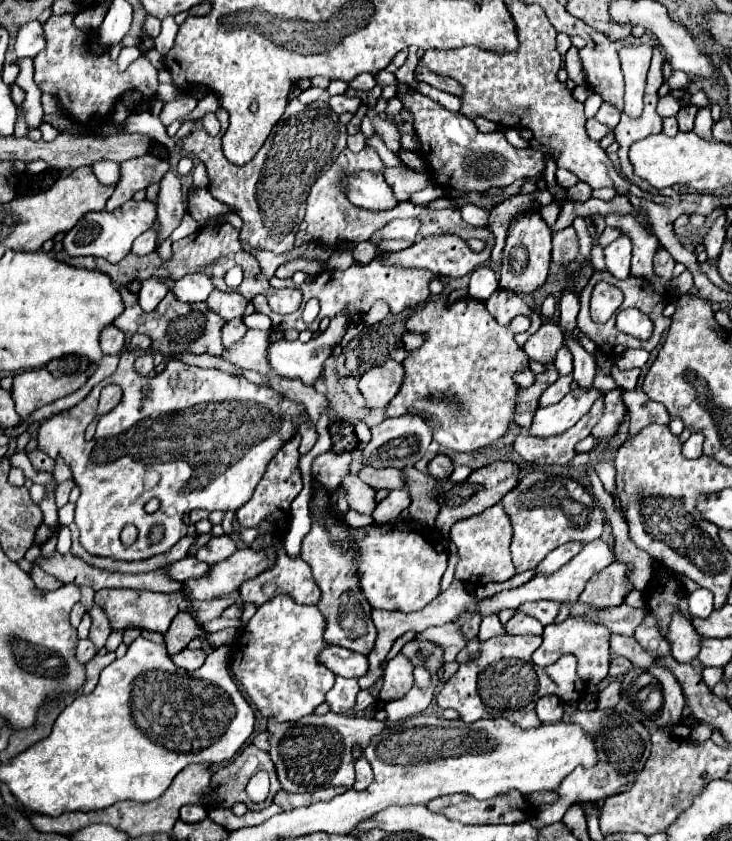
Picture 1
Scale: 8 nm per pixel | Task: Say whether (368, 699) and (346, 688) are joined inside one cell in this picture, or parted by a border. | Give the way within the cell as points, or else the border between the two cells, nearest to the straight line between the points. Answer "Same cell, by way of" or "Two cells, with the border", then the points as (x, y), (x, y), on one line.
Two cells, with the border (348, 715), (351, 709), (355, 707), (356, 696), (360, 692), (360, 689)

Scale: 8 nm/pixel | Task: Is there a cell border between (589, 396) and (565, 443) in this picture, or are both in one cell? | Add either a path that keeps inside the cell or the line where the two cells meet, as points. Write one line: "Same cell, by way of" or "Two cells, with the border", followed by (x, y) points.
Two cells, with the border (527, 433), (533, 437), (540, 438), (560, 435), (567, 431), (567, 429), (574, 427), (589, 413), (591, 407), (604, 396)

